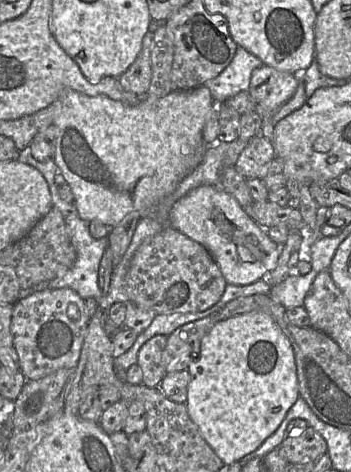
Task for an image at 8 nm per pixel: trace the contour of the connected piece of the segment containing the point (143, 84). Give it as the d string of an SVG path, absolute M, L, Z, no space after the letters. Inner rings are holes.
M147 32L143 38L143 46L135 62L118 80L124 90L143 97L147 94L151 83L151 44L153 34Z

